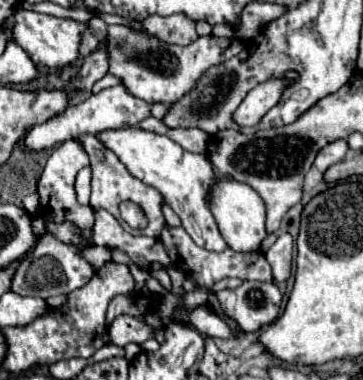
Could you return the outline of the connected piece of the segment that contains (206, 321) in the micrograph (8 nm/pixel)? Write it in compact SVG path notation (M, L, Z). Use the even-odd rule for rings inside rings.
M198 306L190 312L190 324L194 324L202 336L212 336L212 338L232 338L234 336L234 330L206 306Z

